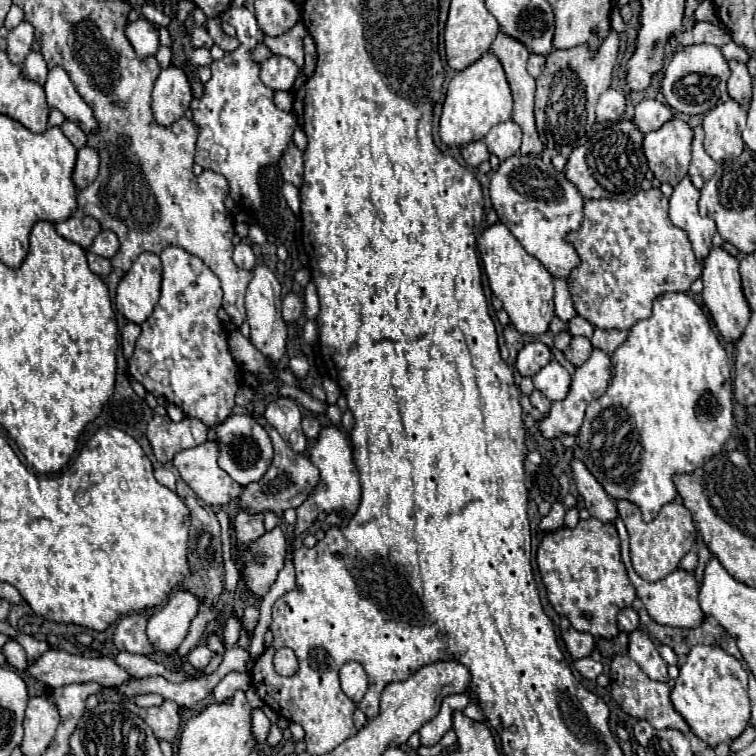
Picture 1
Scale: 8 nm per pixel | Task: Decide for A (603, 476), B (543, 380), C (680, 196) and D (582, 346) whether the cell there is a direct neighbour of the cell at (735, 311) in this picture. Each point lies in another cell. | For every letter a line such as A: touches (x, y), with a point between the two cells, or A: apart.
A: touches (715, 330)
B: apart
C: touches (706, 255)
D: apart

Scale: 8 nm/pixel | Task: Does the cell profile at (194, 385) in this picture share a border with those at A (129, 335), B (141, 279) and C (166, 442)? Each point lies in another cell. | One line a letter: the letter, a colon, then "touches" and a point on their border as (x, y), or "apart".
A: touches (135, 342)
B: touches (160, 288)
C: touches (201, 421)

